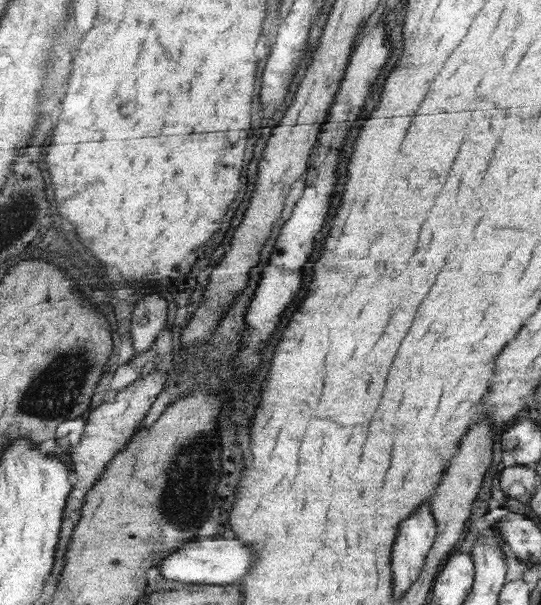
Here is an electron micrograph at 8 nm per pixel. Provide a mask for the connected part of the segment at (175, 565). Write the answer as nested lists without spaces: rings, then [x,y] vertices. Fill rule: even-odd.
[[[199,536],[193,544],[176,548],[156,567],[168,581],[210,585],[236,584],[250,571],[250,547],[246,543],[240,543],[240,539]]]

